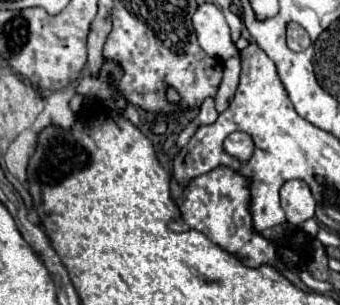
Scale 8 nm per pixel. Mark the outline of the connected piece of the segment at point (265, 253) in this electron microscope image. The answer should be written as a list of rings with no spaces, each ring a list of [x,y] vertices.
[[[214,169],[214,173],[206,173],[206,177],[198,177],[198,185],[190,189],[190,193],[182,195],[178,203],[180,221],[172,221],[170,227],[174,231],[182,229],[198,229],[222,249],[240,257],[244,265],[258,267],[264,263],[274,263],[278,259],[278,247],[272,241],[266,241],[260,233],[250,229],[250,191],[248,179],[238,177],[238,173],[230,173],[230,169]]]

